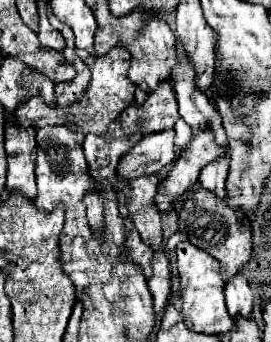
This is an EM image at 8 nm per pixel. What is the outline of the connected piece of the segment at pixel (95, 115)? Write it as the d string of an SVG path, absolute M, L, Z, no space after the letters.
M116 46L112 48L106 56L92 56L84 50L76 50L78 56L84 60L84 64L92 70L92 80L88 90L84 92L84 98L72 106L66 108L50 108L44 104L44 100L38 98L30 98L26 104L22 104L16 110L16 118L20 122L22 128L42 128L48 124L68 124L68 128L72 128L74 132L82 132L82 134L98 134L102 136L108 130L108 124L114 122L122 110L128 108L128 104L134 104L134 92L136 86L128 80L128 68L130 68L130 54L124 46Z

